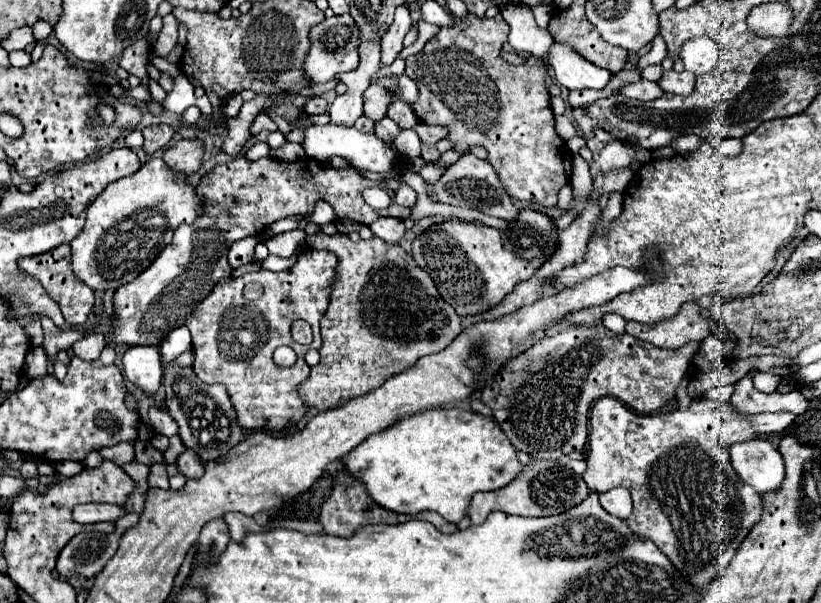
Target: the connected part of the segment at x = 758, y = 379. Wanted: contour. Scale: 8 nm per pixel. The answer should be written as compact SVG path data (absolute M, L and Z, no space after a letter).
M755 373L753 375L753 385L761 393L775 393L779 385L779 377L773 373Z

